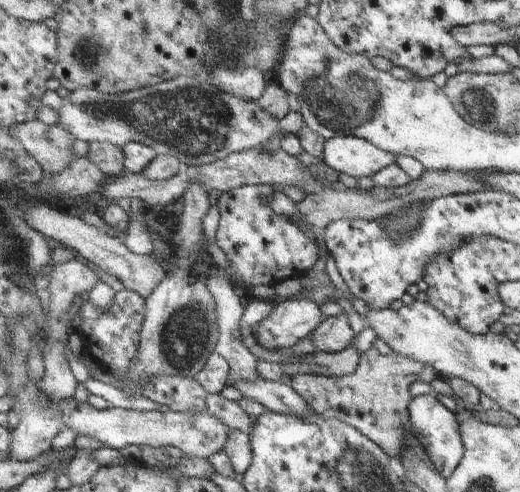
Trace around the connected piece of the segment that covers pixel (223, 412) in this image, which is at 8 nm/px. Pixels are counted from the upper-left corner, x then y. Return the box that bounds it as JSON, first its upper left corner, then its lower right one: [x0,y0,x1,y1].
[207,393,258,435]

